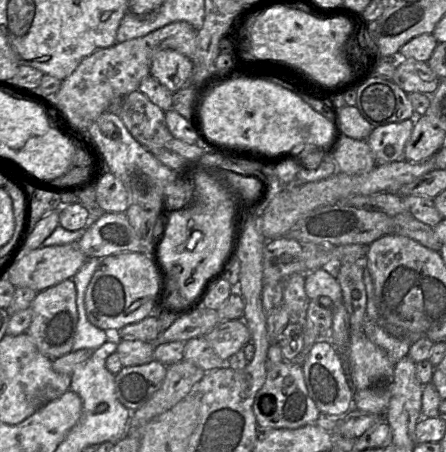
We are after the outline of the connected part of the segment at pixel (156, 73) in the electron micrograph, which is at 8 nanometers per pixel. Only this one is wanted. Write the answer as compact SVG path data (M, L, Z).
M164 49L154 54L150 75L174 93L188 83L192 69L193 62L189 57Z

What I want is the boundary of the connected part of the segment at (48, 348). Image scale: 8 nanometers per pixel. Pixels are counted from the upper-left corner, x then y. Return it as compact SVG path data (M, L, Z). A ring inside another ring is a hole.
M66 279L37 292L30 309L32 321L25 333L32 339L37 349L51 360L71 352L78 322L76 286L73 279Z

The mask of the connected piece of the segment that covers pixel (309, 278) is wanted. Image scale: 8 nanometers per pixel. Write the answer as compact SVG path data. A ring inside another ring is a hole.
M319 268L305 275L305 291L309 300L319 303L333 312L333 307L342 302L342 290L335 276Z

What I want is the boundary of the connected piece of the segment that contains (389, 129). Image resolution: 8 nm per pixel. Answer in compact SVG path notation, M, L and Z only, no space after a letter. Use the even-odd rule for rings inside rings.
M415 119L374 127L366 139L377 164L401 161L404 147L409 139Z

